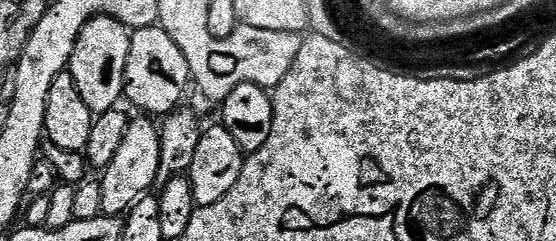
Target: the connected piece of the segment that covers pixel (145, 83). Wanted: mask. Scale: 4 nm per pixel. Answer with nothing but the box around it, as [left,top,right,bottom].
[124,25,193,117]

